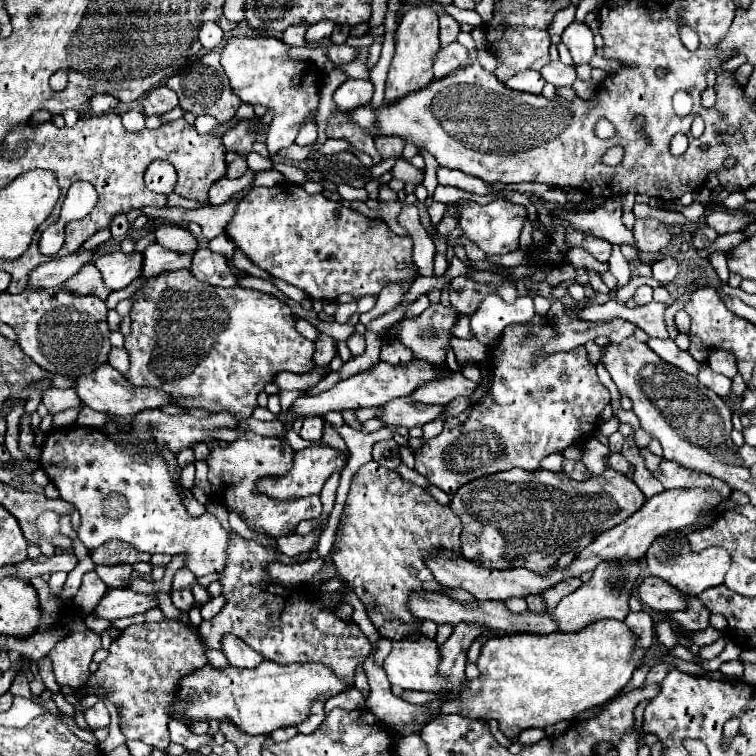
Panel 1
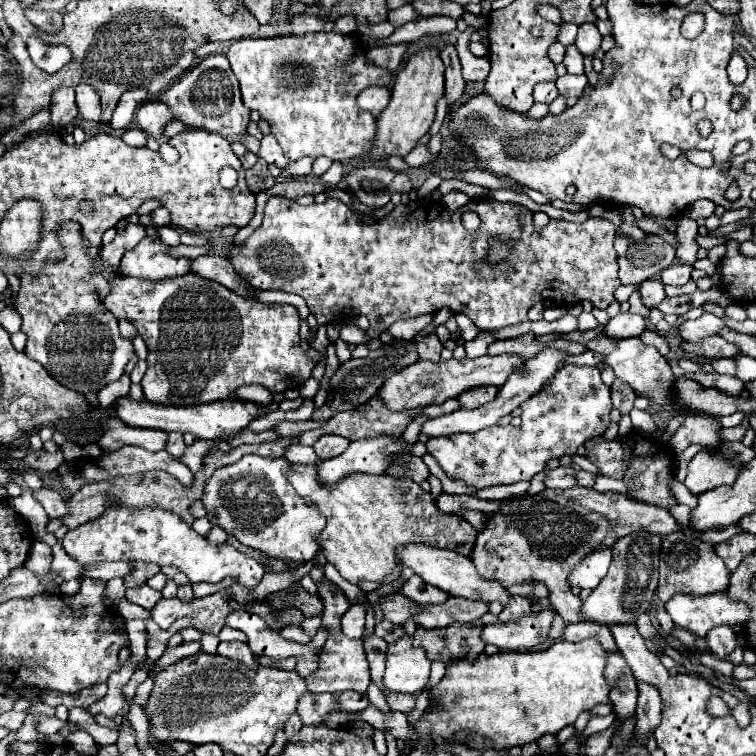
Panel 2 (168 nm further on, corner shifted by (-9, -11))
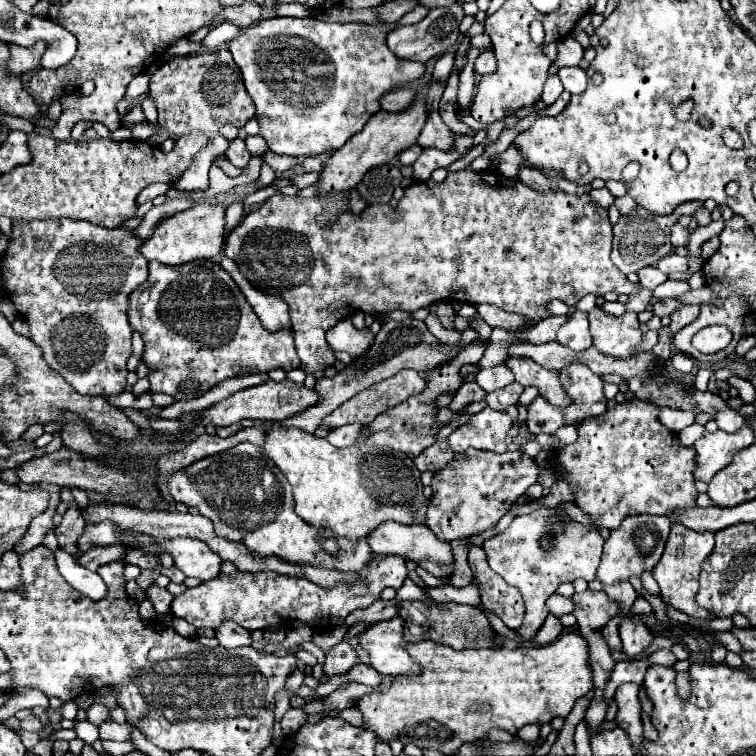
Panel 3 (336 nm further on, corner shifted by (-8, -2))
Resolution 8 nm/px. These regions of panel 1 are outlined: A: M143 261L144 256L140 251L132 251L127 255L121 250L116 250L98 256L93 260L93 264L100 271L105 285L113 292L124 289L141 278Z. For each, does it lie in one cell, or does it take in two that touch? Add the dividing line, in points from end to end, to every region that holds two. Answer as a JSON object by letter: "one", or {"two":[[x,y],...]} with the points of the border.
{"A":"one"}

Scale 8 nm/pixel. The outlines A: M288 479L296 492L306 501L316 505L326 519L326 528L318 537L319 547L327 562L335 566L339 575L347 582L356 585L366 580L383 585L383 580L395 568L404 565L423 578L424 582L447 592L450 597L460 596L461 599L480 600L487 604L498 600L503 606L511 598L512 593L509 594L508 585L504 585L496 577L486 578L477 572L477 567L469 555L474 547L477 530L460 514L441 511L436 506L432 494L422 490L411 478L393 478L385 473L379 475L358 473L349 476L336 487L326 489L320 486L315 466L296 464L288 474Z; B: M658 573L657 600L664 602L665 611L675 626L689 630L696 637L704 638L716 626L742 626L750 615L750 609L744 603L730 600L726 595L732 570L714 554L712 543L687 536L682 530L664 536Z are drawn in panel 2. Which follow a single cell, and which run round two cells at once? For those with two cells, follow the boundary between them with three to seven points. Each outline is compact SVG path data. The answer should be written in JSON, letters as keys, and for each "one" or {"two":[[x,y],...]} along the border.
{"A":{"two":[[468,554],[426,543],[411,542],[397,550],[397,557],[402,565]]},"B":{"two":[[725,591],[703,595],[675,593],[664,603]]}}

